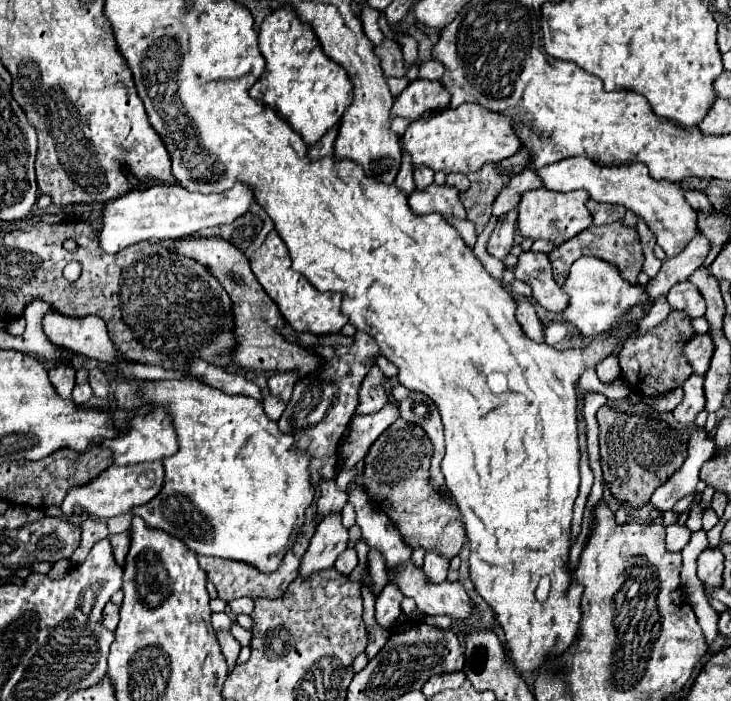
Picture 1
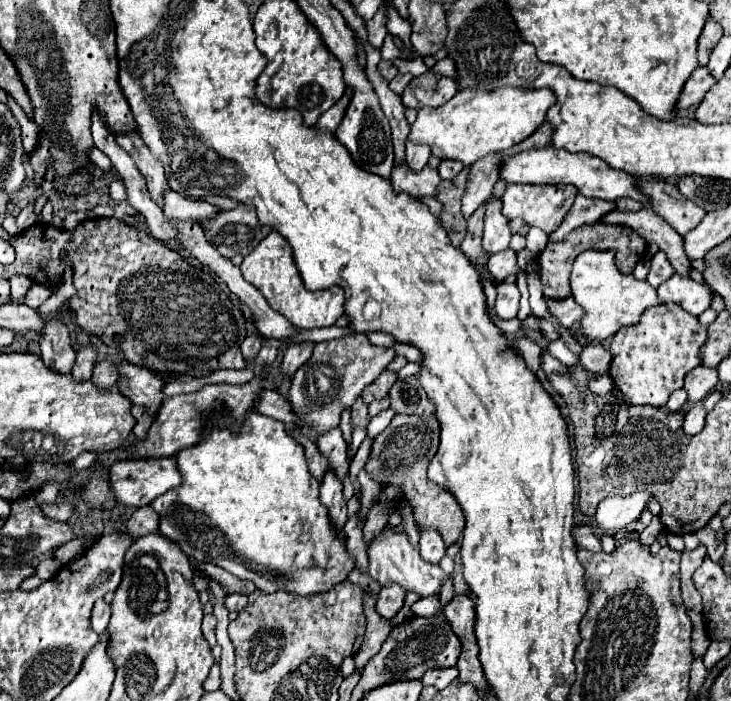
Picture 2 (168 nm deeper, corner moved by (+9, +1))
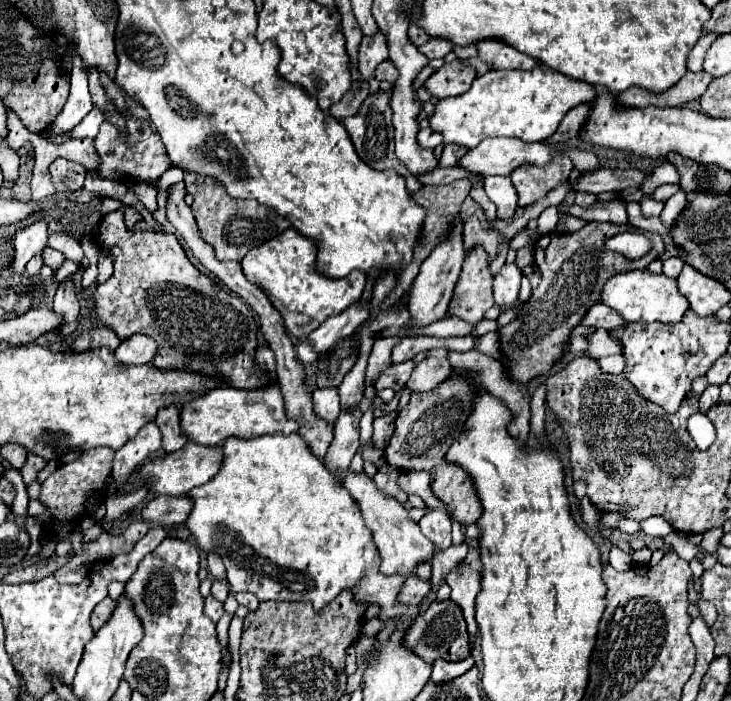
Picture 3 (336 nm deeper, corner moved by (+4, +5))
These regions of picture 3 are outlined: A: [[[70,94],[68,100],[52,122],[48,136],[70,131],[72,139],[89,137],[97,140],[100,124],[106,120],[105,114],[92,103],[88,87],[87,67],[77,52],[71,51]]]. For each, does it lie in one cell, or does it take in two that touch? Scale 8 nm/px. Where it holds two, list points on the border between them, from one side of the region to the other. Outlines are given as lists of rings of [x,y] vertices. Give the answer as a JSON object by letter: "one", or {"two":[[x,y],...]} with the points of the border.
{"A":{"two":[[94,106],[81,119],[70,131]]}}

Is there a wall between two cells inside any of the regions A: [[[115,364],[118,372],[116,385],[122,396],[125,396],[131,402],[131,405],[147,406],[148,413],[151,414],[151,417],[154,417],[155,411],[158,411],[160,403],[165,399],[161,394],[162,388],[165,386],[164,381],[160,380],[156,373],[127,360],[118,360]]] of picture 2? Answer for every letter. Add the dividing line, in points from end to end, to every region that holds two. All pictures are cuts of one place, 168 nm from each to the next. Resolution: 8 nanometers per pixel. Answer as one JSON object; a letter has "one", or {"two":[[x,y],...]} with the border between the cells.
{"A":"one"}

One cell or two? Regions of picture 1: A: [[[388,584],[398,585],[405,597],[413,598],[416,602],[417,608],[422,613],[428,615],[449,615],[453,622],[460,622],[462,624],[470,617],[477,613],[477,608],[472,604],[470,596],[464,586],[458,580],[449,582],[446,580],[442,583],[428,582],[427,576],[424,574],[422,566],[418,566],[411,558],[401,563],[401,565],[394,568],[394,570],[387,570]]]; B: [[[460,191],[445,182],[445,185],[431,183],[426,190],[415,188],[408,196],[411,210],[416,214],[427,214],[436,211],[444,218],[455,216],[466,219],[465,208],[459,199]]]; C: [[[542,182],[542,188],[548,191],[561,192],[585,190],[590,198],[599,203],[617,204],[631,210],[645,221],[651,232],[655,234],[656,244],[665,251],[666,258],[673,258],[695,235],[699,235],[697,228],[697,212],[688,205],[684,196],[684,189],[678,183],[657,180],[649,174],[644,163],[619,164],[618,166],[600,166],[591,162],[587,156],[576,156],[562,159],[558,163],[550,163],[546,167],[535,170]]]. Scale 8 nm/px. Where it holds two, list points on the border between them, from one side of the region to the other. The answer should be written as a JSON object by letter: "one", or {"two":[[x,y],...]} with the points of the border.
{"A":"one","B":"one","C":"one"}

